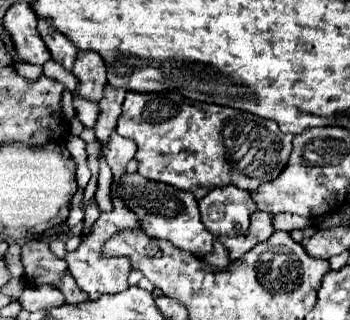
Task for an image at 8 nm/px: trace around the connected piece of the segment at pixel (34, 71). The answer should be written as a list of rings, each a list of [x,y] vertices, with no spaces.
[[[18,63],[16,65],[16,71],[22,73],[22,77],[28,77],[28,79],[36,79],[36,77],[42,75],[42,67],[30,65],[30,63]]]

